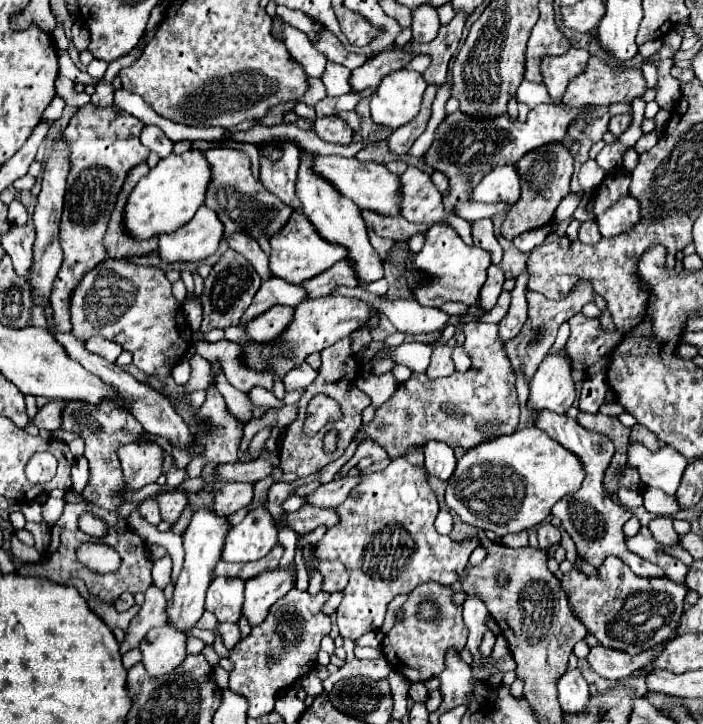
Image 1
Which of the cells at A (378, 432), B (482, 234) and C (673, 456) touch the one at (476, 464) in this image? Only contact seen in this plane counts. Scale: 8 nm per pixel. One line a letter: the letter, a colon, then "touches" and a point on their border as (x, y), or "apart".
A: touches (491, 439)
B: apart
C: apart

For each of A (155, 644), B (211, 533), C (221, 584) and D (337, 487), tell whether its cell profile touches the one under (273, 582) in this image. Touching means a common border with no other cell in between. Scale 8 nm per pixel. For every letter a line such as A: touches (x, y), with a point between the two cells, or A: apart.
A: apart
B: apart
C: touches (244, 597)
D: apart

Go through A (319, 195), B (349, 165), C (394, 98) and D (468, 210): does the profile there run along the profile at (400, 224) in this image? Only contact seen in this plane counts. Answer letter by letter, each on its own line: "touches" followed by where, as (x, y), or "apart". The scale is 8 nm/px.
A: touches (363, 220)
B: touches (379, 213)
C: apart
D: apart

